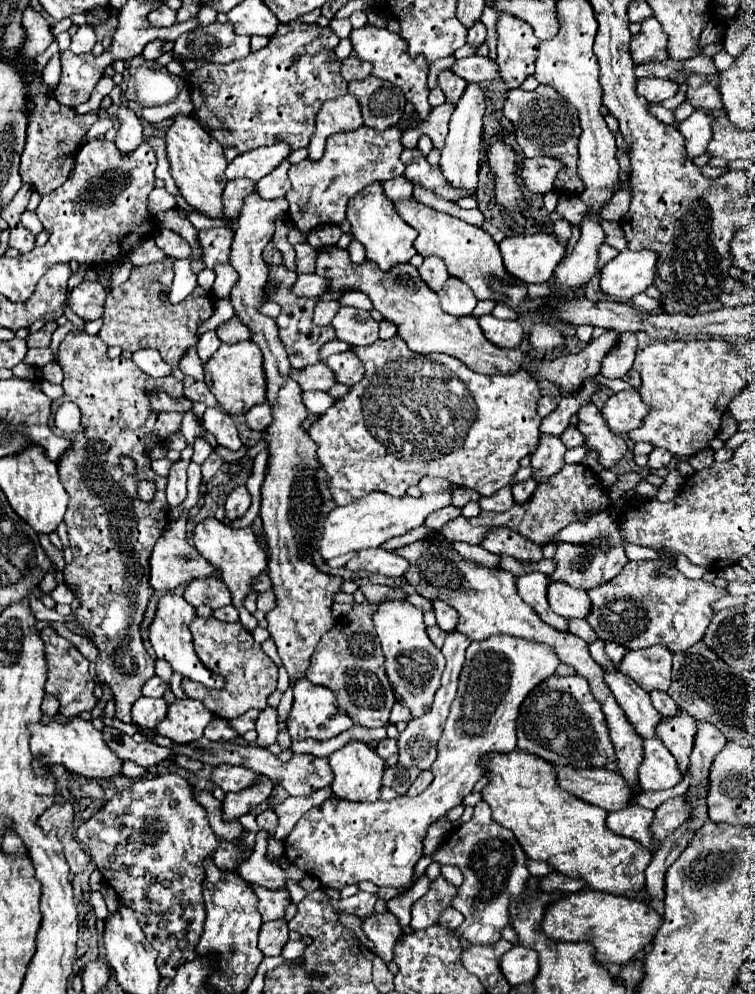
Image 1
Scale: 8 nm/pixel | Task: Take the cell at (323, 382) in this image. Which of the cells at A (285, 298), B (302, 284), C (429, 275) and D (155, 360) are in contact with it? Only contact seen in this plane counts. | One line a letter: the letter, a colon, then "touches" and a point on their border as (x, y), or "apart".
A: touches (306, 366)
B: apart
C: apart
D: apart

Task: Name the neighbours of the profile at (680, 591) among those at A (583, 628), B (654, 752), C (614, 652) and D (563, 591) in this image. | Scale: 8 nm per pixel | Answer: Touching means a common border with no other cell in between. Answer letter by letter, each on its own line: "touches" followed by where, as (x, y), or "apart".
A: touches (593, 629)
B: apart
C: touches (618, 643)
D: touches (591, 604)

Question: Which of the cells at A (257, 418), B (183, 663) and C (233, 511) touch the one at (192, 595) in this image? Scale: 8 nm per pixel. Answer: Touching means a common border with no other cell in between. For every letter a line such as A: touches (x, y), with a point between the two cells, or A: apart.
A: apart
B: touches (188, 601)
C: apart

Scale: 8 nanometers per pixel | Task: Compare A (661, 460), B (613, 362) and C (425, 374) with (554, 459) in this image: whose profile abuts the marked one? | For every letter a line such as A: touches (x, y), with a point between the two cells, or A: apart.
A: apart
B: apart
C: touches (536, 446)

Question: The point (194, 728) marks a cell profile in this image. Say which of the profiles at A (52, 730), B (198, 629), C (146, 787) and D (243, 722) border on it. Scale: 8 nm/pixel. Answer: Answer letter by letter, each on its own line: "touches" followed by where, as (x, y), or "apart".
A: apart
B: touches (203, 704)
C: apart
D: apart

